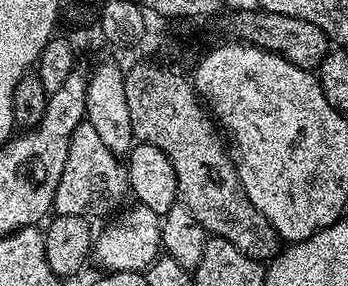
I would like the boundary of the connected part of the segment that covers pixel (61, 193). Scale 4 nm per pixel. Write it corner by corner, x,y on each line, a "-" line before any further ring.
87,120
74,128
74,136
70,140
70,152
66,152
66,168
62,168
62,180
58,180
58,188
54,192
52,209
56,214
66,216
82,216
89,220
97,220
103,214
111,215
116,205
129,193
128,171
125,163
110,148
106,148
98,132

